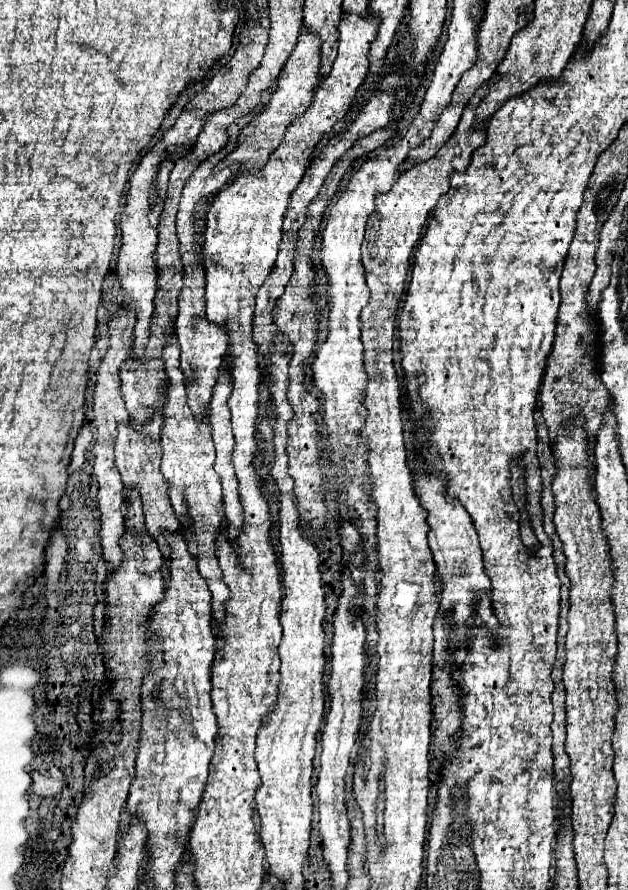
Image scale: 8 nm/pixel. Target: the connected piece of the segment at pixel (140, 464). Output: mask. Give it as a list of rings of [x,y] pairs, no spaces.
[[[154,412],[152,418],[142,426],[142,430],[136,430],[134,424],[118,424],[118,436],[116,436],[116,468],[122,474],[126,488],[136,488],[140,492],[140,502],[144,510],[144,526],[150,536],[162,536],[162,530],[176,532],[180,522],[174,514],[174,508],[170,506],[168,498],[168,484],[166,478],[160,472],[160,430],[162,430],[162,416],[160,412]]]

